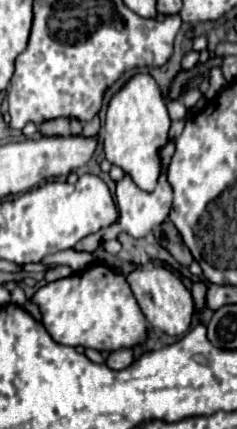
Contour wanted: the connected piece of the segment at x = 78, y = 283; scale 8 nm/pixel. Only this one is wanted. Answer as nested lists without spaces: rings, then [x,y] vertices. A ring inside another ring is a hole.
[[[92,265],[82,273],[76,273],[68,279],[60,279],[40,287],[36,295],[30,299],[42,311],[42,325],[52,335],[54,341],[70,347],[92,347],[98,351],[116,351],[120,347],[134,347],[146,339],[146,319],[130,291],[130,285],[122,275],[110,271],[106,265]]]

